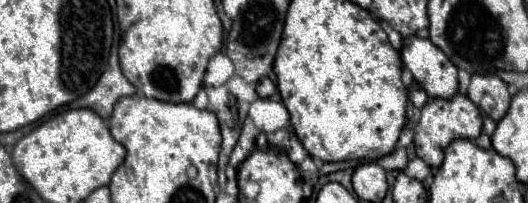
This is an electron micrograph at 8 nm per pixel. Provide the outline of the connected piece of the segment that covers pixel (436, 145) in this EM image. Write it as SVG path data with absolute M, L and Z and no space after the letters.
M457 93L453 99L429 99L427 105L421 111L421 119L415 127L415 151L417 157L421 157L429 167L437 169L443 163L443 151L455 137L467 137L469 141L477 139L481 135L483 115L477 109L477 105L467 97Z

